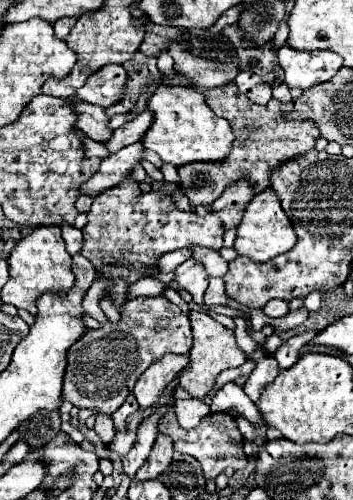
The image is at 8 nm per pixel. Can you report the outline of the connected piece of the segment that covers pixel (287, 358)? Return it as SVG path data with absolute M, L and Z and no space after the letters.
M307 331L307 333L301 333L301 335L295 335L295 337L291 337L289 341L285 341L279 349L277 349L277 353L273 355L275 359L277 359L277 363L279 363L279 369L283 371L283 369L289 369L291 365L295 365L297 363L297 359L299 359L299 353L303 351L303 345L307 343L307 339L311 337L311 335L315 335L317 331Z

